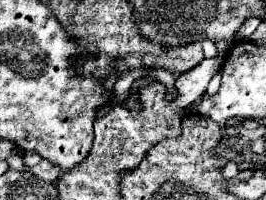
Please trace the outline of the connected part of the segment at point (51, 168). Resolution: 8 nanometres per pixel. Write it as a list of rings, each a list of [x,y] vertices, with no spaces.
[[[41,159],[41,163],[37,163],[35,167],[31,167],[31,169],[27,169],[31,175],[35,173],[39,179],[43,179],[43,181],[47,181],[47,183],[53,183],[53,181],[57,181],[57,175],[59,175],[59,171],[55,171],[55,165],[53,163],[49,163],[49,161],[45,161],[45,159]]]

